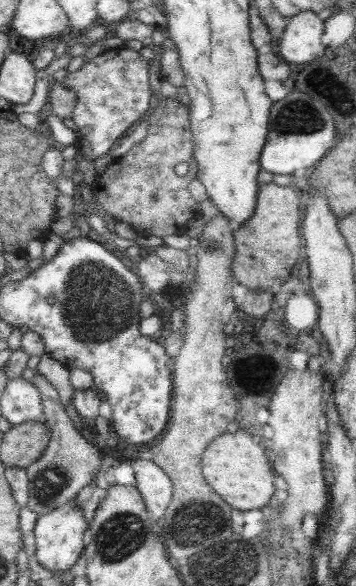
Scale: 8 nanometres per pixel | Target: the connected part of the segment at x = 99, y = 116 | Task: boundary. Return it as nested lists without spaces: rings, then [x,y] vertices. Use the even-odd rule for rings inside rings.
[[[116,46],[85,61],[79,70],[68,72],[62,79],[62,85],[78,95],[71,117],[80,132],[74,145],[79,146],[90,161],[108,154],[127,129],[150,109],[153,92],[148,82],[148,63],[135,49]]]

